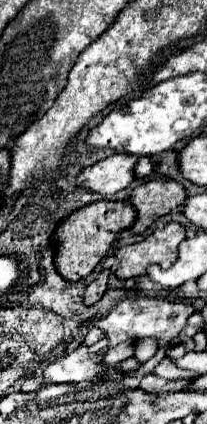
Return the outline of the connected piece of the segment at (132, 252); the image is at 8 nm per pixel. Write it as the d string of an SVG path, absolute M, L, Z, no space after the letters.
M169 223L141 243L119 247L115 251L115 257L121 261L115 271L117 277L129 279L145 275L147 267L153 263L159 263L163 269L167 269L171 263L175 263L177 247L183 239L185 227L179 223Z

